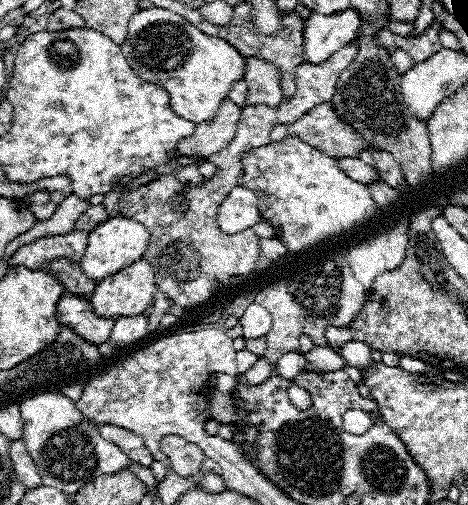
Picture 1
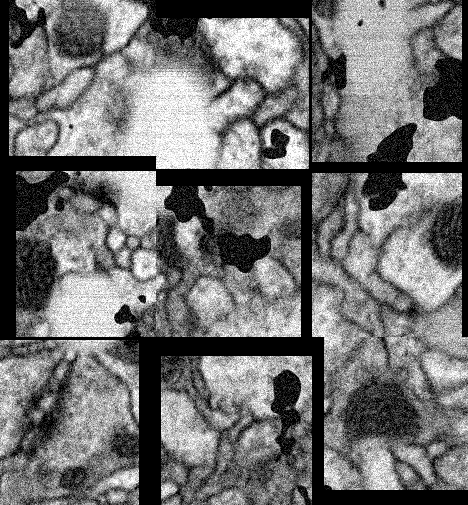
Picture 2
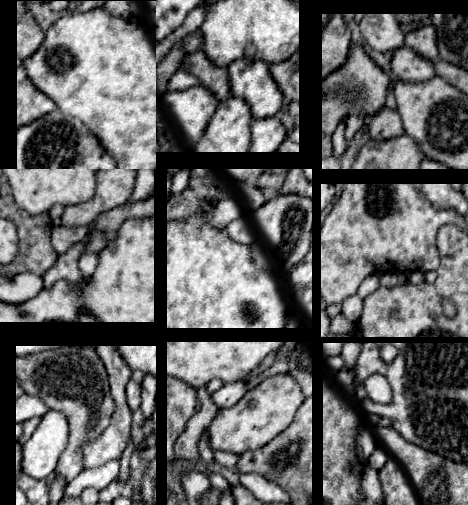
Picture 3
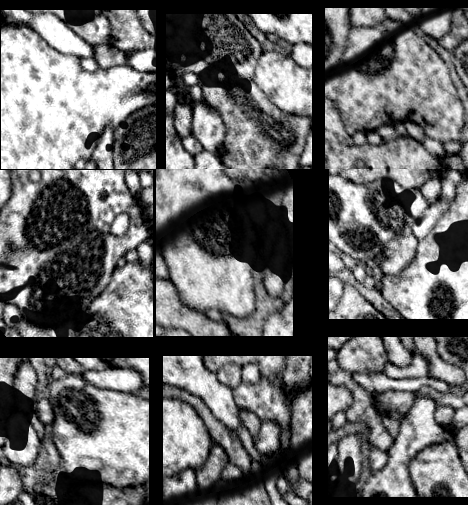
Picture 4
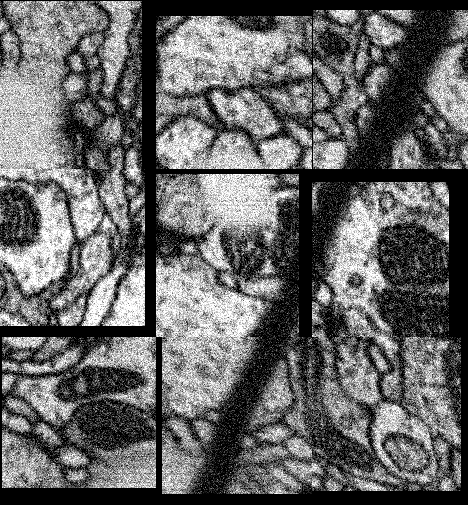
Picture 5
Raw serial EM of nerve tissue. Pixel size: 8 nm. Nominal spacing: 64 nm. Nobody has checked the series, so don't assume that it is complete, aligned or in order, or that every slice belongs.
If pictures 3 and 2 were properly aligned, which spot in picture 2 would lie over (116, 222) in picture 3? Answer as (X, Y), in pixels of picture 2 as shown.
(351, 292)

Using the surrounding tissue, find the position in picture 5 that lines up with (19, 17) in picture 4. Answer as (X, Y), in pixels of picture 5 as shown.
(122, 264)

